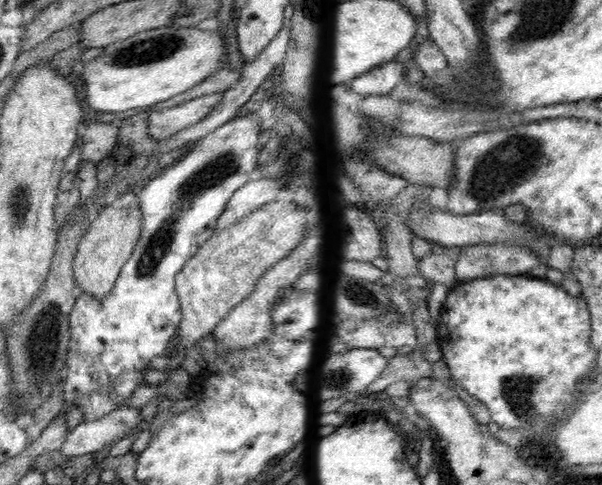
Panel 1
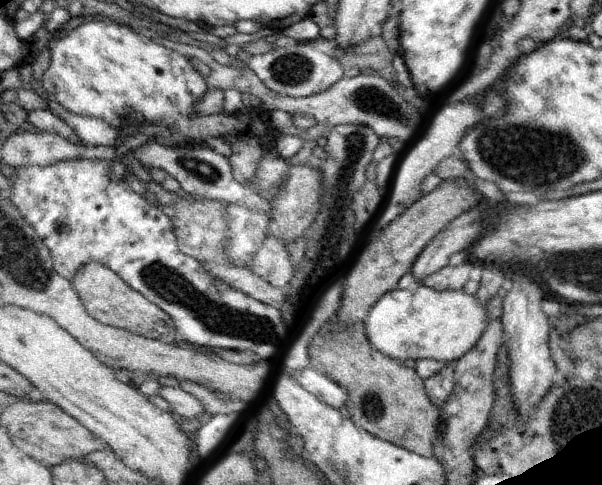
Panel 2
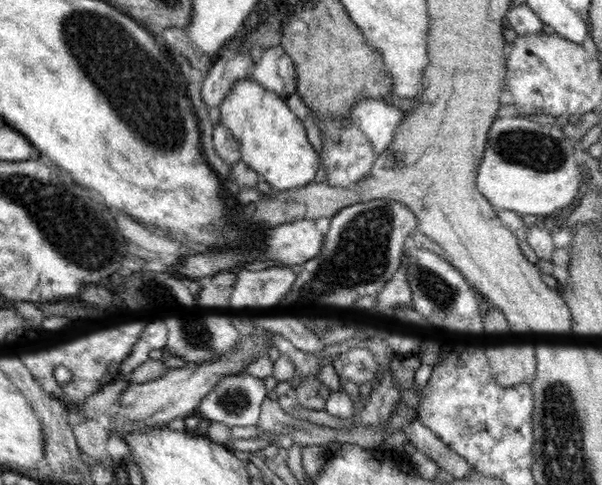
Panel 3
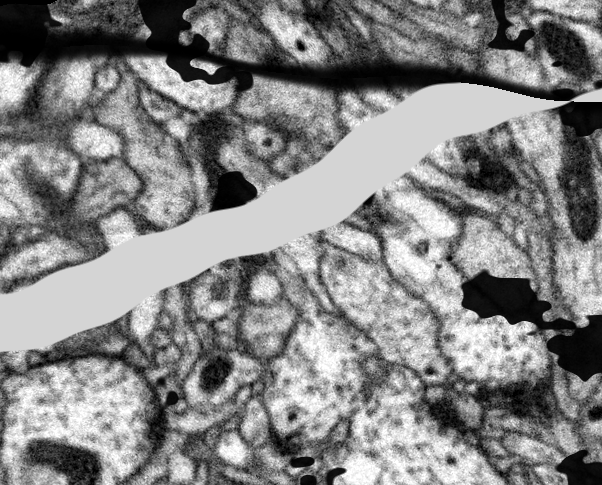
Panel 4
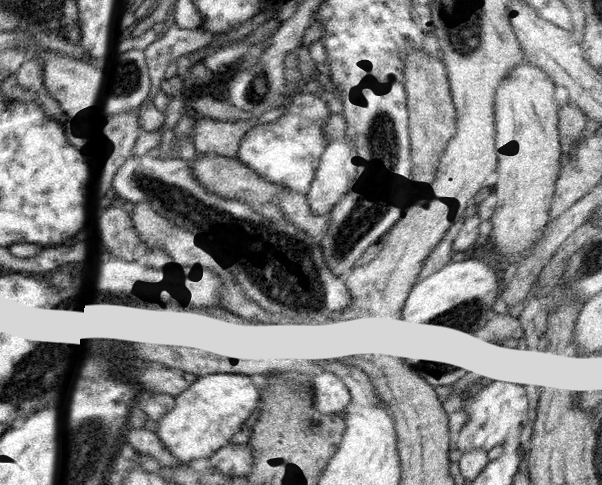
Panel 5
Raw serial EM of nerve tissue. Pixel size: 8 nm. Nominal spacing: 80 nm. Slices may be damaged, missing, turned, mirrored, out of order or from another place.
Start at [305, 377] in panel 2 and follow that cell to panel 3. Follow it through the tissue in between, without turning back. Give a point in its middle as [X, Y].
[382, 123]

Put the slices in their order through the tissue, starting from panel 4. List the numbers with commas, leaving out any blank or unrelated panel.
4, 1, 2, 5, 3

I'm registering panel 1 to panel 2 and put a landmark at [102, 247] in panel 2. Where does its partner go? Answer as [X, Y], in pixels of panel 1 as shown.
[116, 317]

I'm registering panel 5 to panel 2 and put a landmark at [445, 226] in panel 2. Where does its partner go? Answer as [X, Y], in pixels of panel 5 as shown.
[115, 358]

